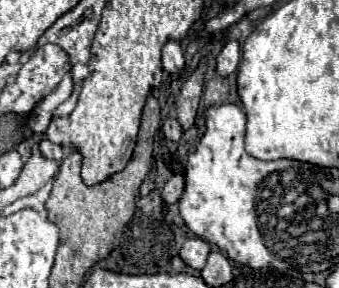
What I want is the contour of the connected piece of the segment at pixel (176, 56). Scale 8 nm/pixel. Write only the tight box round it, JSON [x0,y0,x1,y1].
[163,42,185,74]

